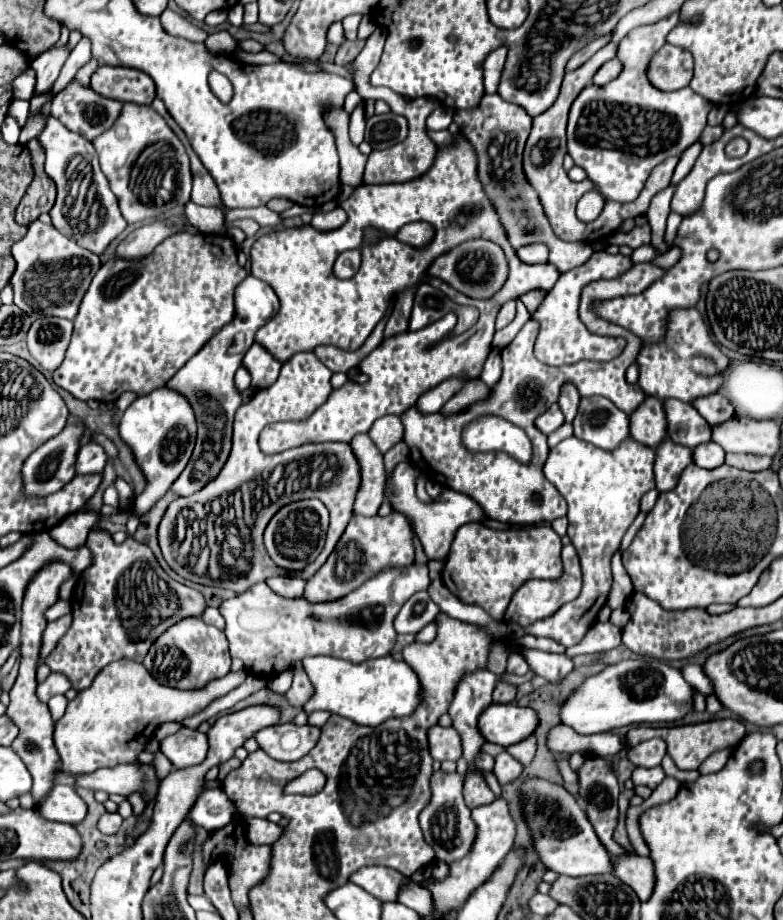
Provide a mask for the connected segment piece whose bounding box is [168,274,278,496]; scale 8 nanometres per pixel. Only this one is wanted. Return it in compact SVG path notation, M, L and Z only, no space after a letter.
M248 274L234 290L234 306L236 306L234 320L228 322L224 328L220 328L220 332L216 332L210 338L210 344L206 342L200 348L200 352L196 352L184 364L184 368L168 382L168 388L178 390L186 398L190 398L190 404L198 420L198 438L196 438L194 454L188 466L184 468L184 472L178 476L178 480L172 486L172 490L178 496L190 496L202 490L208 484L208 480L212 480L220 472L222 464L226 462L232 444L234 414L242 404L242 396L234 386L234 374L242 366L242 358L254 342L254 332L274 316L274 300L278 310L278 296L272 292L272 288L266 282Z

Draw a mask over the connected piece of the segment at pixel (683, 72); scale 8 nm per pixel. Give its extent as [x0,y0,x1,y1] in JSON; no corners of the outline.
[648,44,692,92]

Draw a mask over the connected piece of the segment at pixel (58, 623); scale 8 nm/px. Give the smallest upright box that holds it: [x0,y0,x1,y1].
[40,614,72,658]

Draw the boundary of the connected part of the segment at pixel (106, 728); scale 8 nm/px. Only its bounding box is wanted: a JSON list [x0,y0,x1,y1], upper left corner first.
[54,658,248,776]

